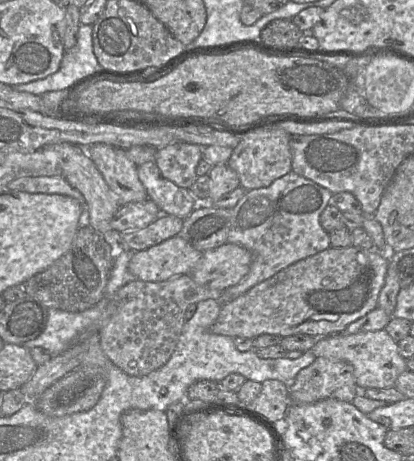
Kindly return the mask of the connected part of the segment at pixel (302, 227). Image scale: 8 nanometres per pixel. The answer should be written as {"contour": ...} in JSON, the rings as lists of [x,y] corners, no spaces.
{"contour":[[[294,171],[267,187],[246,191],[232,209],[227,242],[249,250],[253,261],[249,273],[238,284],[225,289],[219,302],[230,302],[289,265],[330,248],[329,233],[321,226],[320,216],[332,195],[328,189]]]}

